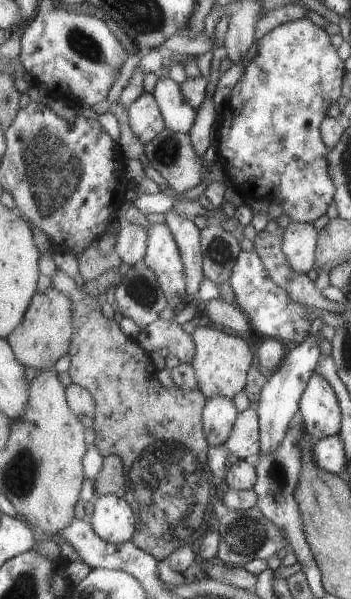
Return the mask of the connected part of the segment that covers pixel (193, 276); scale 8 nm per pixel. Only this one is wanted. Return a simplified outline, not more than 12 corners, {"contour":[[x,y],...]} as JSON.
{"contour":[[165,214],[185,264],[187,300],[199,297],[204,275],[201,231],[193,218]]}

